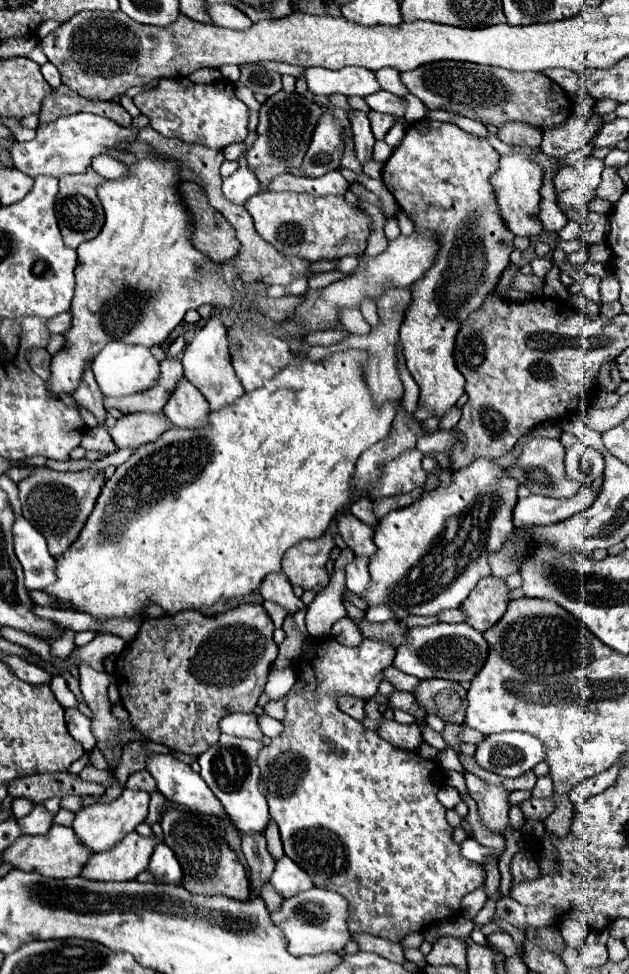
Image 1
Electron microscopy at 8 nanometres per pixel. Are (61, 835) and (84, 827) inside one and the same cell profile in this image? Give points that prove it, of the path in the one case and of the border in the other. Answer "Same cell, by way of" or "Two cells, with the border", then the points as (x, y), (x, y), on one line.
Two cells, with the border (71, 826), (74, 829), (74, 832), (76, 832), (76, 836), (86, 846), (88, 846), (89, 849), (92, 849), (95, 853)

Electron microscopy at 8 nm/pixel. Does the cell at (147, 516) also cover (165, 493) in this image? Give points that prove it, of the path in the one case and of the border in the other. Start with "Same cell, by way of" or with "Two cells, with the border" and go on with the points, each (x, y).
Same cell, by way of (160, 508)

